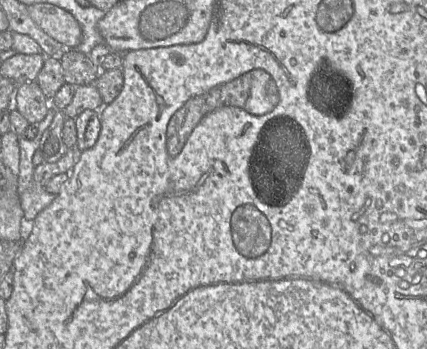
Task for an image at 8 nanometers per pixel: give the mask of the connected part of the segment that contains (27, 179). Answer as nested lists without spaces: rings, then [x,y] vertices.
[[[50,107],[45,118],[38,124],[38,133],[33,140],[23,136],[19,137],[20,164],[18,175],[18,194],[24,211],[25,232],[27,225],[32,223],[37,215],[49,206],[57,195],[49,193],[44,187],[34,180],[32,159],[39,147],[45,130],[52,123],[56,109]]]

